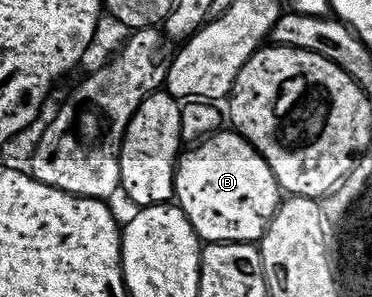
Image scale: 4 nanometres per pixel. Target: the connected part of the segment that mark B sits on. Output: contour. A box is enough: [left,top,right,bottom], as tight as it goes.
[174,129,282,243]

